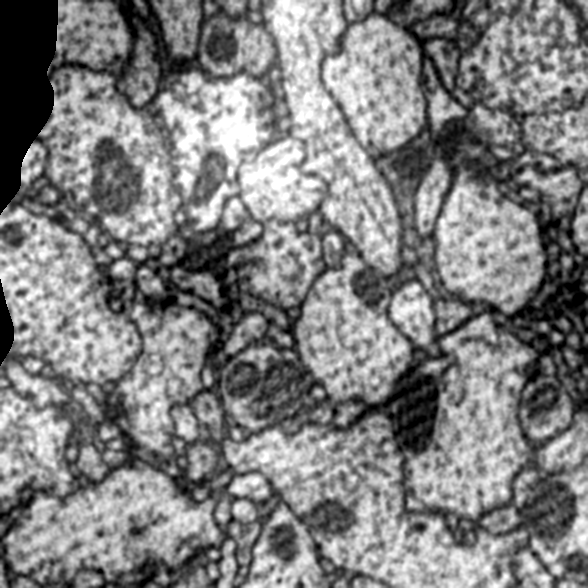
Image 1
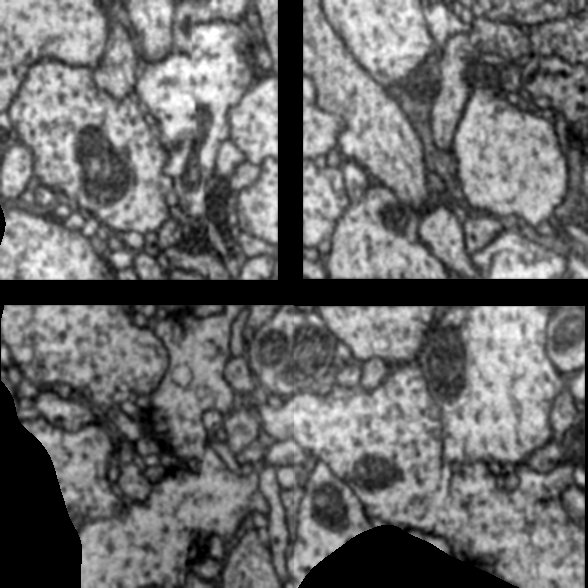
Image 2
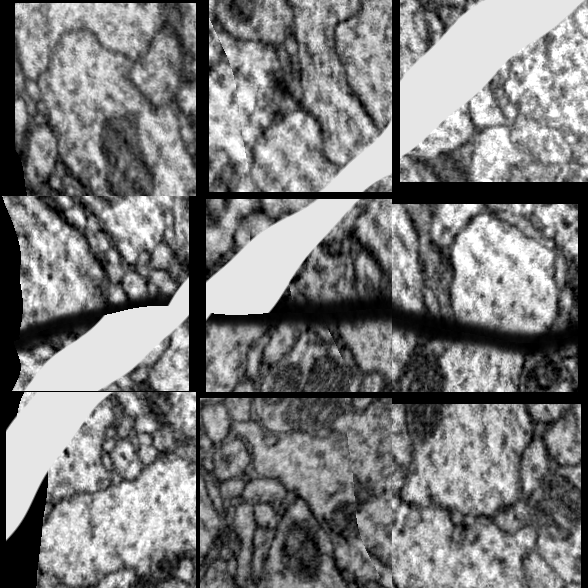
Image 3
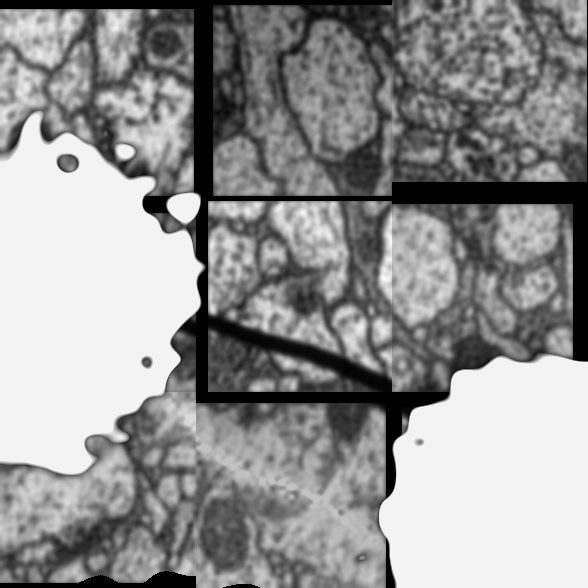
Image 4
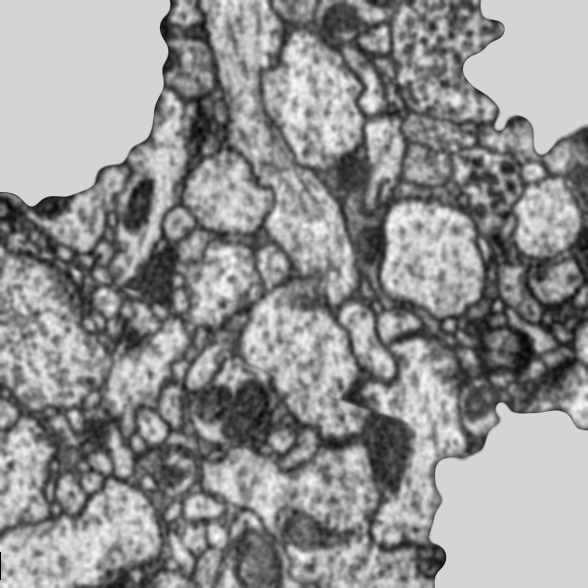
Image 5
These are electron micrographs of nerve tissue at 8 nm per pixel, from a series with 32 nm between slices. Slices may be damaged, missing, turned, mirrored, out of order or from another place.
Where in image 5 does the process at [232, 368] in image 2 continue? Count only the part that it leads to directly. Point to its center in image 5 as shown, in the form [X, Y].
[170, 406]

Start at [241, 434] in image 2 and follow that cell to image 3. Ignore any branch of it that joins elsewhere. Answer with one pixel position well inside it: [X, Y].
[232, 461]

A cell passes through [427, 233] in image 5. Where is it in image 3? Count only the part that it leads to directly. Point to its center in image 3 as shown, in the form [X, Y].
[503, 286]

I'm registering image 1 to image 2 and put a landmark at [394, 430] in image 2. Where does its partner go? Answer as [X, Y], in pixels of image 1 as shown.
[357, 476]

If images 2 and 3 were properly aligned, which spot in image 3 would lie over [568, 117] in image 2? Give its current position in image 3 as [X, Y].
[571, 251]

